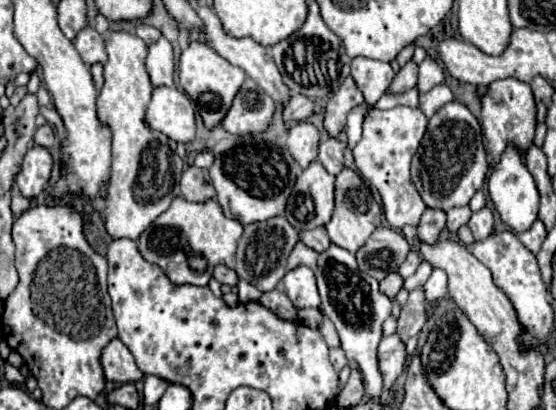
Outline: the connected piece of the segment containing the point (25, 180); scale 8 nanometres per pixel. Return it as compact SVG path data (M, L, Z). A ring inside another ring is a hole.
M34 145L26 153L22 161L22 171L18 173L18 179L16 179L20 193L28 199L36 199L44 191L46 183L50 181L52 167L54 167L54 159L50 151L46 147Z

